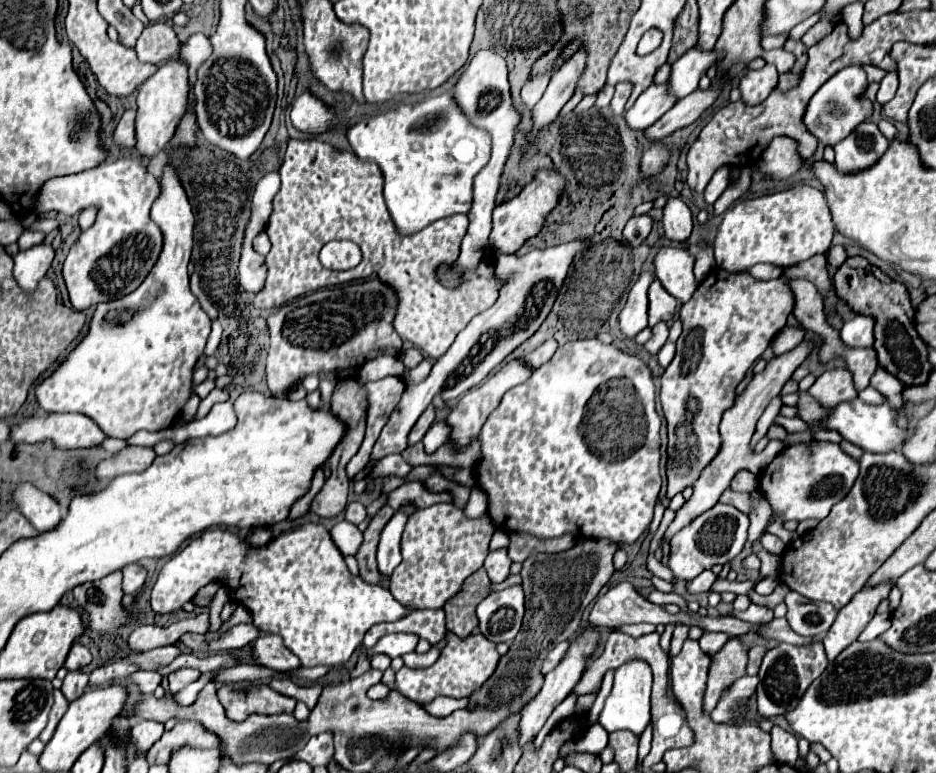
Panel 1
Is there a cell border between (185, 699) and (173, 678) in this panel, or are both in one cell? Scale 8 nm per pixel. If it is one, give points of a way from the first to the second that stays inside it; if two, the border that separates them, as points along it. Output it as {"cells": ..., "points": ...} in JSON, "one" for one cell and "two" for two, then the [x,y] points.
{"cells":"two","points":[[173,696],[179,690],[182,690],[183,686],[188,686],[191,682],[197,681],[201,677],[202,671]]}

